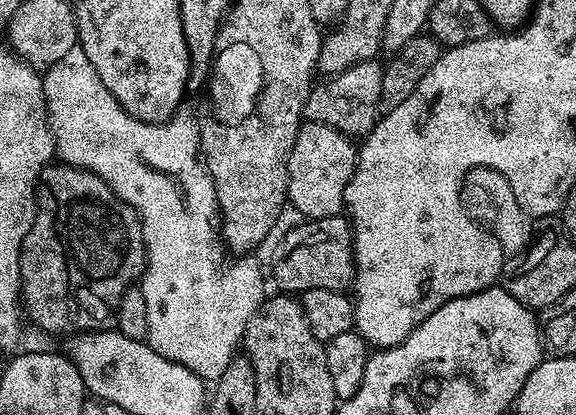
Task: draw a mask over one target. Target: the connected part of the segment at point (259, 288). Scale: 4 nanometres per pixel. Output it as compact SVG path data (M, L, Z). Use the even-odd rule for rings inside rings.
M79 45L69 50L60 61L55 61L55 65L51 65L48 71L44 72L43 93L45 94L45 112L49 114L49 127L53 130L56 158L62 164L78 167L80 171L90 171L98 175L123 202L137 210L137 216L141 219L141 232L145 242L145 270L139 286L143 293L143 301L147 301L147 329L149 330L147 342L149 346L155 349L155 353L167 357L167 361L175 361L179 365L183 365L189 371L194 371L201 379L215 381L219 377L223 377L230 361L238 354L239 344L244 340L247 325L253 320L257 310L261 308L261 304L265 302L267 292L265 292L265 279L261 276L261 267L253 260L253 257L237 257L232 260L234 263L225 263L227 248L219 230L217 194L209 171L200 156L201 138L196 118L188 119L187 116L181 115L182 113L177 113L166 119L164 123L146 123L144 118L128 115L119 105L119 101L115 101L115 97L111 97L107 85L103 85L103 81L99 81L99 73L95 73L95 65L91 65L91 61L87 61L87 53L83 53L83 49Z

